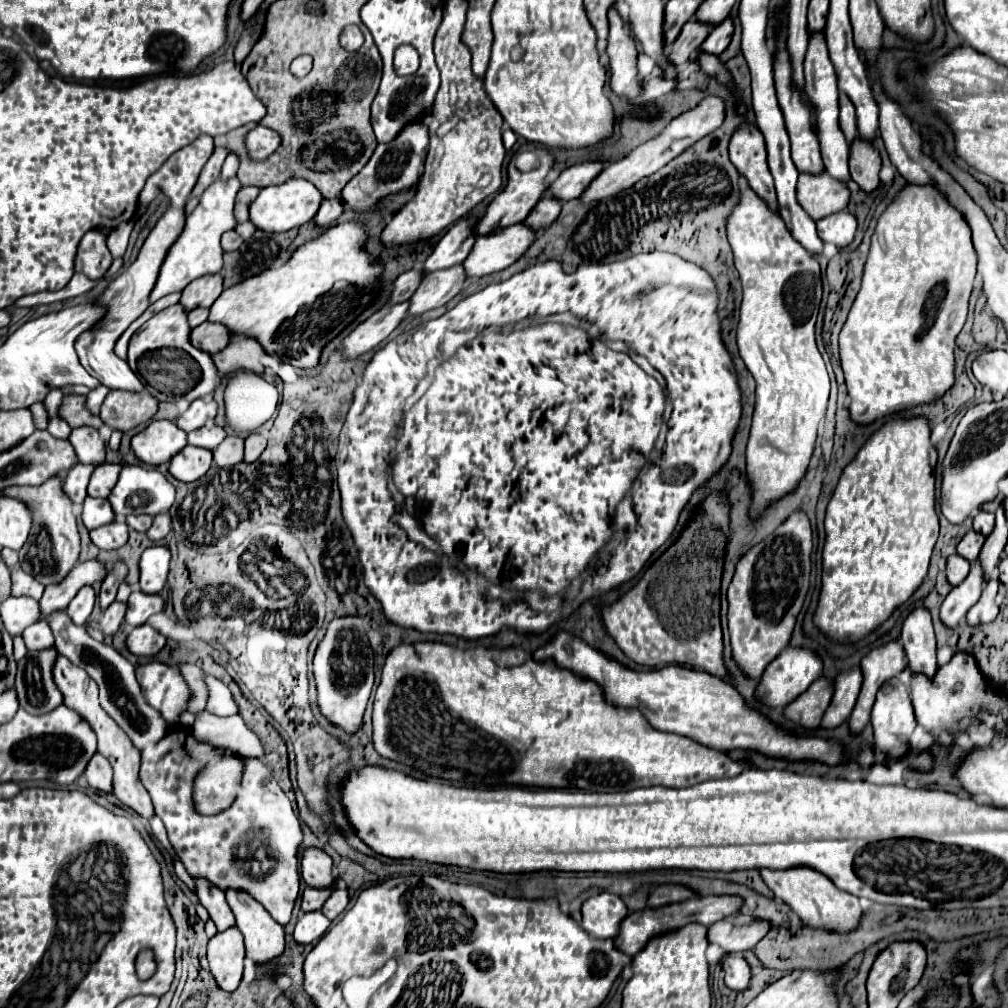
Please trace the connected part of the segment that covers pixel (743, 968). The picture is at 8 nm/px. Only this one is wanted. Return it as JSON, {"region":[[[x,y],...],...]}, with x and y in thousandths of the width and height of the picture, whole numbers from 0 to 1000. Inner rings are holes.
{"region":[[[723,946],[723,948],[717,948],[715,954],[717,954],[717,962],[719,962],[721,980],[725,980],[729,984],[741,982],[743,972],[745,972],[745,960],[743,960],[741,952],[733,946]]]}

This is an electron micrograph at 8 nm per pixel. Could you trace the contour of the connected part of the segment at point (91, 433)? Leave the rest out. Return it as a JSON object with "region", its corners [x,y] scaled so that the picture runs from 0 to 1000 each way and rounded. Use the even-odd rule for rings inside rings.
{"region":[[[90,423],[72,425],[68,438],[74,444],[78,458],[82,460],[102,460],[104,458],[104,438],[98,435],[96,427]]]}

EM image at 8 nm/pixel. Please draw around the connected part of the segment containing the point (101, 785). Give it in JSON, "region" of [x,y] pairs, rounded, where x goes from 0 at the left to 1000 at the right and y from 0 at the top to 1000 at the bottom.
{"region":[[[94,746],[84,762],[84,772],[88,780],[100,786],[110,786],[110,770],[112,770],[112,764],[108,754],[104,754],[98,746]]]}

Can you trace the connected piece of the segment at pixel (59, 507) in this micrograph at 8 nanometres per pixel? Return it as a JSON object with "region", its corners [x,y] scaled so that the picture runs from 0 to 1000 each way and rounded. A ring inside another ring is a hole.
{"region":[[[55,470],[49,476],[45,476],[41,482],[21,482],[21,484],[13,484],[13,488],[3,488],[3,490],[21,496],[31,506],[31,514],[33,514],[29,536],[19,546],[19,562],[45,581],[61,577],[76,558],[80,546],[76,516],[72,510],[72,498],[63,486],[63,472]]]}

